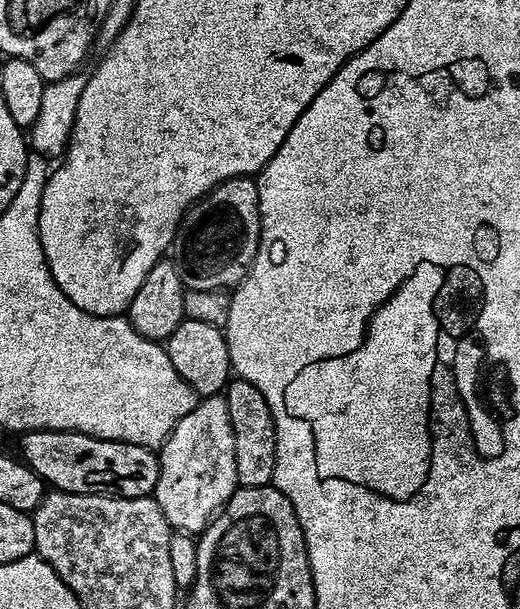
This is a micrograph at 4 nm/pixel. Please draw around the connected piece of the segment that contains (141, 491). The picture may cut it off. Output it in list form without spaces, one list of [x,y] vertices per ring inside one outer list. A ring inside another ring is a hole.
[[[32,431],[20,437],[21,459],[55,491],[103,496],[144,497],[157,486],[159,455],[151,448],[104,440],[76,431]]]

